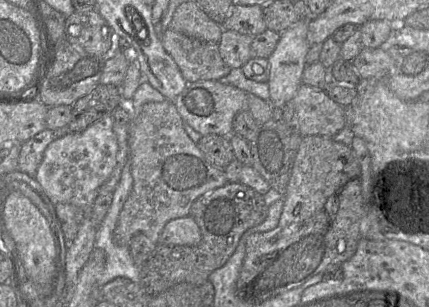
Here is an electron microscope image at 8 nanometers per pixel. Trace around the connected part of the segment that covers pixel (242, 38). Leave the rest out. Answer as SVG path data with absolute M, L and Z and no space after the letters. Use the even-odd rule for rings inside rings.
M224 29L218 42L223 60L231 68L241 68L251 58L251 43L253 36L234 30Z

